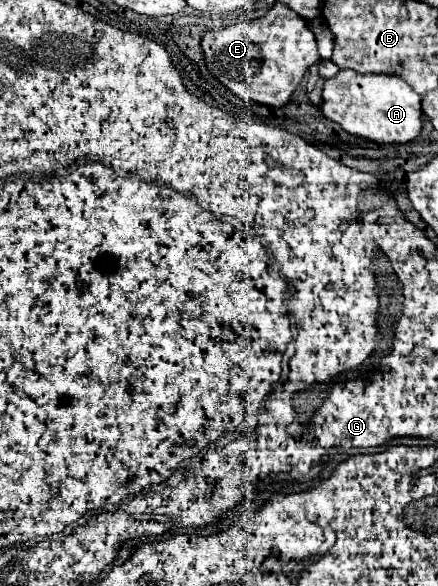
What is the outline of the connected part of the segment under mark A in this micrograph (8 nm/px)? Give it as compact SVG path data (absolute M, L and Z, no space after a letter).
M340 70L338 76L324 82L320 110L328 120L338 122L348 134L376 144L406 144L422 130L420 96L416 96L416 92L412 92L412 88L398 76L362 76L358 72Z

